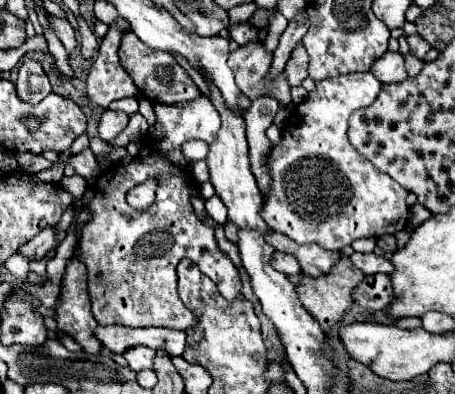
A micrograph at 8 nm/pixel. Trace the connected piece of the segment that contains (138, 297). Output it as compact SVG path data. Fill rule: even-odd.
M200 95L188 103L174 103L174 105L156 103L154 111L156 111L156 125L160 125L164 129L164 139L158 143L154 139L146 139L146 145L136 161L132 161L128 165L122 165L122 163L110 165L108 169L104 169L98 175L98 181L94 183L96 195L90 203L92 219L82 229L78 253L80 253L80 261L84 261L84 265L88 267L88 293L92 299L92 313L94 313L94 319L98 321L98 325L168 327L168 329L188 329L188 327L196 325L194 315L178 299L178 291L176 291L176 265L184 257L192 259L200 267L200 271L216 283L218 291L228 301L234 299L242 287L234 263L230 261L230 257L224 251L220 251L220 247L216 243L214 229L200 223L192 211L192 203L190 203L192 185L188 181L190 169L188 169L188 161L182 157L182 151L180 151L180 147L192 139L202 139L206 143L212 143L216 139L216 131L220 129L220 115L212 107L210 99L204 95ZM152 177L158 177L158 181L160 181L158 189L156 189L156 201L148 209L142 209L142 211L132 209L126 203L126 193L132 187L136 187Z

